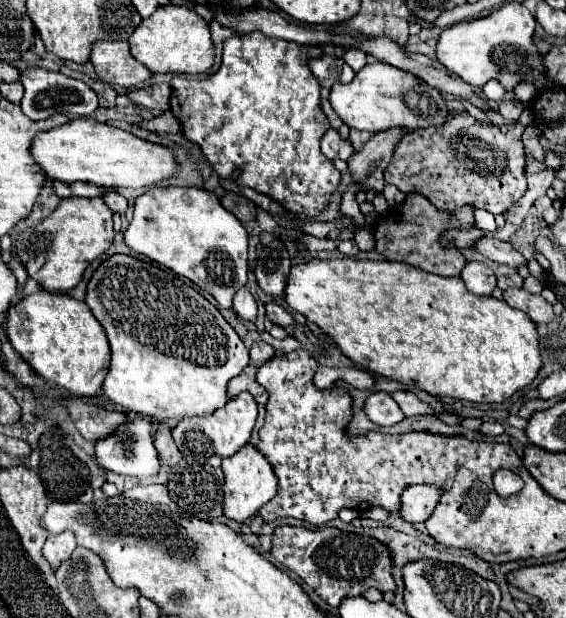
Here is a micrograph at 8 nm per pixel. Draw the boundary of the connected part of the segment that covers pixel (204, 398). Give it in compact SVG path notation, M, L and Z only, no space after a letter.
M127 254L109 256L89 280L85 304L103 326L111 346L111 366L103 382L105 396L127 412L149 416L155 422L203 416L217 410L229 400L227 382L249 362L247 348L219 310L177 274L159 268L151 260L139 260Z

